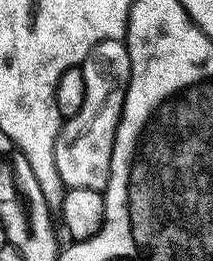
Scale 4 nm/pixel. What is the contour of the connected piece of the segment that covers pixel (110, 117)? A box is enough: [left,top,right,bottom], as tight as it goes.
[55,40,131,192]

